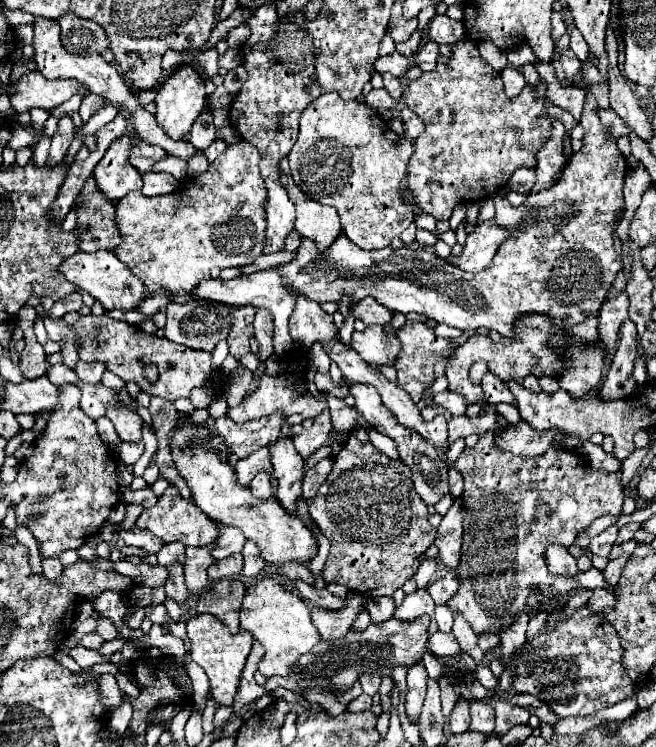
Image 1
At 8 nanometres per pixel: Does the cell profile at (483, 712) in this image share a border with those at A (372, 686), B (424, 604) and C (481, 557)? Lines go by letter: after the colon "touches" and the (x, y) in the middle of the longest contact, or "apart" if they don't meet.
A: apart
B: apart
C: apart

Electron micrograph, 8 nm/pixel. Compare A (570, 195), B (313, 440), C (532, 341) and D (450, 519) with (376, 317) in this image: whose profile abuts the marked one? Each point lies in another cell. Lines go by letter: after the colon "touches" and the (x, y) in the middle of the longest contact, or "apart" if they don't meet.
A: touches (378, 301)
B: apart
C: apart
D: apart

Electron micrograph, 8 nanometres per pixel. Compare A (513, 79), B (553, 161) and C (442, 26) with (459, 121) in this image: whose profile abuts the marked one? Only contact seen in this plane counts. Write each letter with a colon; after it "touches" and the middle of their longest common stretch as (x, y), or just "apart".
A: touches (503, 88)
B: touches (542, 144)
C: touches (457, 41)

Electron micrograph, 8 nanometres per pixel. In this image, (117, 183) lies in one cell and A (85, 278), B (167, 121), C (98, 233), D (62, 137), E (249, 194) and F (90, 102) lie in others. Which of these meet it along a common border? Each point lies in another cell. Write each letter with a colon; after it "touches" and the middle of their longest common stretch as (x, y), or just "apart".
A: apart
B: apart
C: touches (101, 191)
D: apart
E: touches (126, 194)
F: apart

